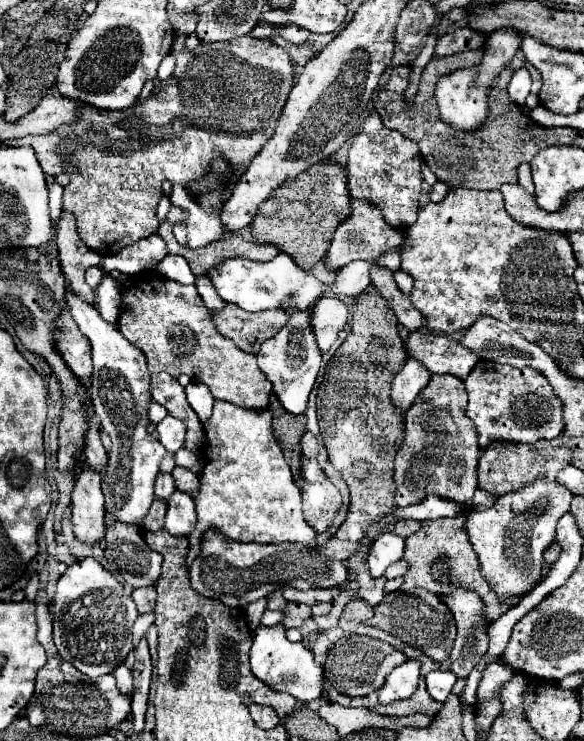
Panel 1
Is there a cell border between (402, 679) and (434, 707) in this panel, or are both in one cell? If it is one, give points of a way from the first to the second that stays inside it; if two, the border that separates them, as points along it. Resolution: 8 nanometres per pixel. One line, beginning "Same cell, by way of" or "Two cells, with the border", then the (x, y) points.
Two cells, with the border (379, 703), (392, 704), (393, 702), (399, 700), (406, 700), (407, 698), (410, 698), (417, 691), (420, 677)

